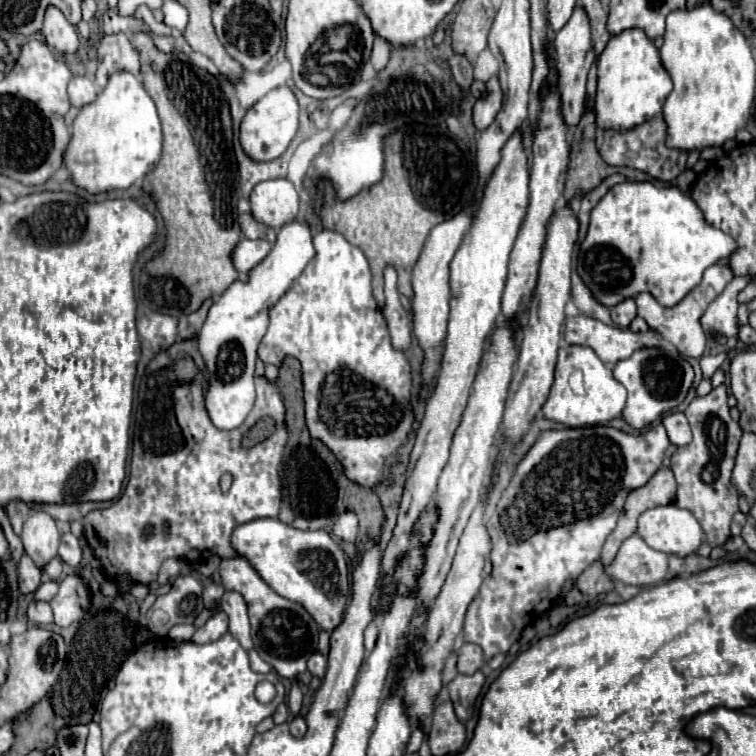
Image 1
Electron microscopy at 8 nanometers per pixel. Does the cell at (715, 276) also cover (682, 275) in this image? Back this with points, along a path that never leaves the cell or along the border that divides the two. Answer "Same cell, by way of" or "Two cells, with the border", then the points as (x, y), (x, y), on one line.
Two cells, with the border (647, 292), (660, 305), (673, 307), (680, 303), (694, 287), (701, 283), (703, 274), (705, 274), (708, 267), (721, 262), (728, 263)

